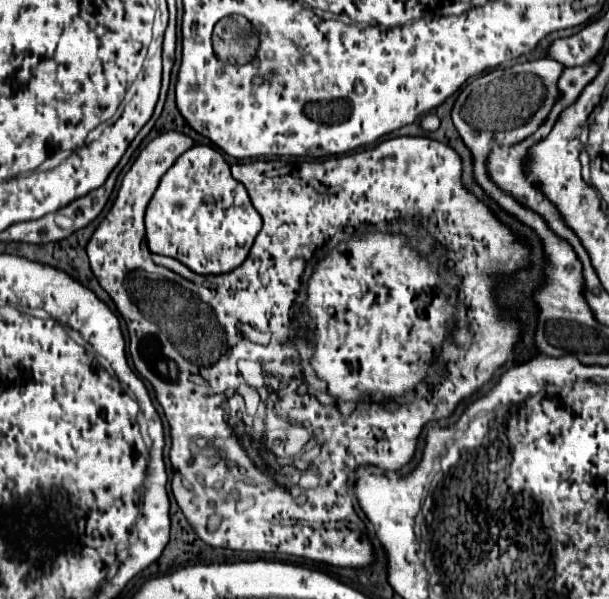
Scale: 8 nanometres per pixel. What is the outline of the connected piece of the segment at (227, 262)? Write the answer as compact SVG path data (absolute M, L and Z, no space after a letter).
M197 144L183 152L173 168L169 168L167 174L161 178L159 188L147 206L145 228L151 252L173 256L197 274L223 274L231 272L247 258L253 240L261 230L261 216L251 204L247 188L231 176L225 158L215 148Z

